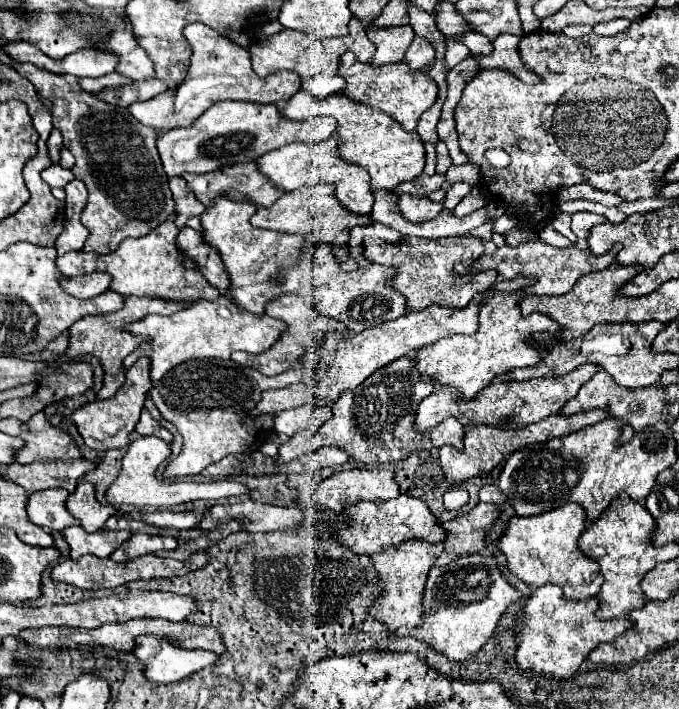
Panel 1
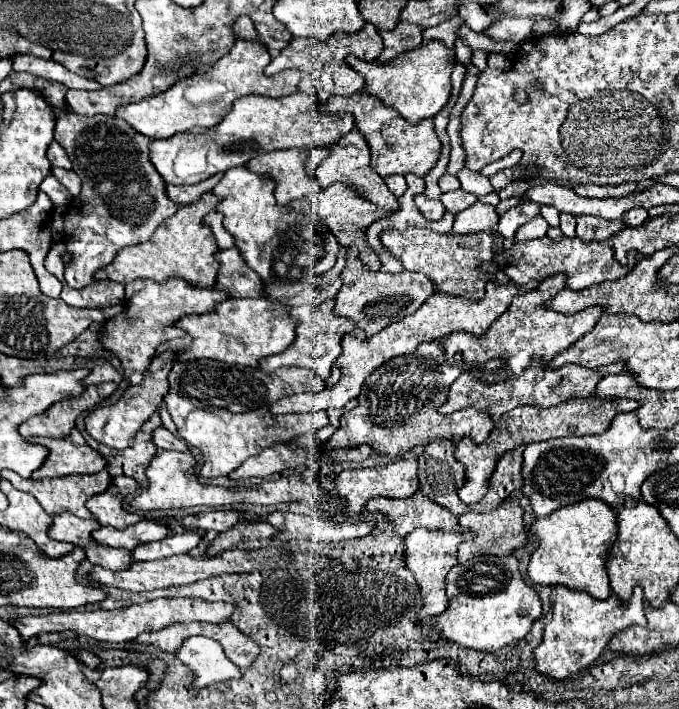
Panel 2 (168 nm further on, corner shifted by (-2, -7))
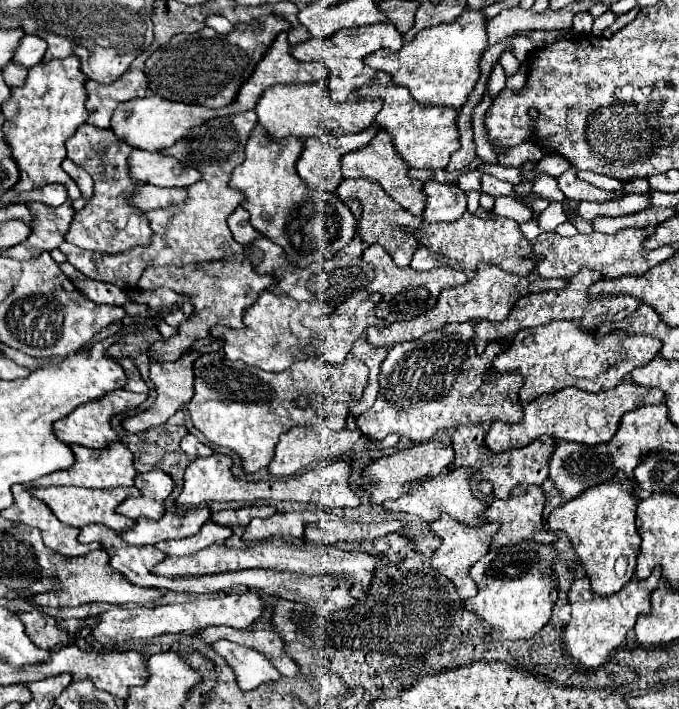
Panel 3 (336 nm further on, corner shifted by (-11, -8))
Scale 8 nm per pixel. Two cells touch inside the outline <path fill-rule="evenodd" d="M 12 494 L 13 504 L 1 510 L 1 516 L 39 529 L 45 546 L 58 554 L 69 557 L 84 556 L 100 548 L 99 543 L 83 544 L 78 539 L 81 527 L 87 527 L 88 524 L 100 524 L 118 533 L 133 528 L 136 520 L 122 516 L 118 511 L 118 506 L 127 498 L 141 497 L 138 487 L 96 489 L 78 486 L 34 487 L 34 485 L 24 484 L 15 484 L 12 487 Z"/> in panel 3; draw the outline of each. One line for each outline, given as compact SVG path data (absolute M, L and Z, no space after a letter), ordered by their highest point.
M15 484L12 487L12 494L14 498L13 504L11 504L9 508L1 510L1 516L7 520L27 524L27 526L39 529L45 546L48 546L50 550L63 556L75 557L84 556L88 554L88 552L100 548L99 543L83 544L78 539L81 530L77 527L67 526L63 524L63 522L60 522L59 518L53 514L51 508L43 503L43 500L32 496L31 491L28 491L28 486L24 484Z
M29 485L28 491L31 491L32 496L35 496L35 498L43 500L43 503L51 508L59 521L67 526L81 529L81 527L87 527L88 524L100 524L112 528L118 533L126 532L127 529L133 528L136 523L136 520L122 516L118 511L118 506L127 498L141 497L138 487L96 489L78 486L34 487L34 485Z

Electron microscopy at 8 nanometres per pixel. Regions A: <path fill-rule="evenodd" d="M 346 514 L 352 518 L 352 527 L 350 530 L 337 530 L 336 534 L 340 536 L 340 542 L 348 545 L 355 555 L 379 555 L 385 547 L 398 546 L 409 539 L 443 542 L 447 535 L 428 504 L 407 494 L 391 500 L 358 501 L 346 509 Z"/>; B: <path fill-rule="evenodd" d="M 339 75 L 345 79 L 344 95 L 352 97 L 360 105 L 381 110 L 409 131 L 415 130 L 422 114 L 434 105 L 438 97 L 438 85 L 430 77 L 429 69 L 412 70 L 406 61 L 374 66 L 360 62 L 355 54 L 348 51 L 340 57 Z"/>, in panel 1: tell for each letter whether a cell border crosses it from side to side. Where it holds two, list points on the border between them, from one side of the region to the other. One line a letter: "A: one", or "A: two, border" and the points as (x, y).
A: one
B: one

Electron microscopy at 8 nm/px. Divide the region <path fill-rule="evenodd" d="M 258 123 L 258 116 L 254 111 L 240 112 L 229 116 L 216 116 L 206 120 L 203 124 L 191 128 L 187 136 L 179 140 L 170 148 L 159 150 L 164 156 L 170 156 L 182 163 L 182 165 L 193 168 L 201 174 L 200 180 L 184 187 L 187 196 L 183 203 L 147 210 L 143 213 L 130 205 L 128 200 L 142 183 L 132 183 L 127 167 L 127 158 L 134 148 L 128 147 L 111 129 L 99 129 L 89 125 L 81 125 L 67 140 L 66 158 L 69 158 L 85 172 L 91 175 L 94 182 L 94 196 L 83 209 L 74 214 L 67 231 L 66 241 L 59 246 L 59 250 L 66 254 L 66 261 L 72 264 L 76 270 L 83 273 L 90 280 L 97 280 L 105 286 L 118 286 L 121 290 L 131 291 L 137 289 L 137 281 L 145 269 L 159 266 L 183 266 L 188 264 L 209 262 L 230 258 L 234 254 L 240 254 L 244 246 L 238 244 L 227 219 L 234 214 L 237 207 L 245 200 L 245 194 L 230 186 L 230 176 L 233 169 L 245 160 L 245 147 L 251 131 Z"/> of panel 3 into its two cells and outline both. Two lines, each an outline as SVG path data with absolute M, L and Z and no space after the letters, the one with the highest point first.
M254 111L216 116L191 128L187 136L170 148L159 150L164 156L173 157L182 165L198 171L201 178L198 182L184 187L187 196L183 203L147 210L144 213L152 230L151 242L145 246L111 254L99 250L83 250L65 241L58 249L66 254L66 261L90 280L131 291L137 289L137 281L140 280L142 272L149 267L183 266L240 254L244 246L233 239L227 219L246 197L243 192L230 186L230 176L233 169L245 160L245 147L257 123L258 116Z
M81 125L67 140L66 158L69 158L85 172L91 175L94 182L94 196L83 209L74 214L67 231L66 242L75 244L83 250L125 252L137 246L145 246L151 242L152 230L143 212L136 210L128 200L142 183L132 183L127 167L127 158L134 148L128 147L111 129L99 129L89 125Z

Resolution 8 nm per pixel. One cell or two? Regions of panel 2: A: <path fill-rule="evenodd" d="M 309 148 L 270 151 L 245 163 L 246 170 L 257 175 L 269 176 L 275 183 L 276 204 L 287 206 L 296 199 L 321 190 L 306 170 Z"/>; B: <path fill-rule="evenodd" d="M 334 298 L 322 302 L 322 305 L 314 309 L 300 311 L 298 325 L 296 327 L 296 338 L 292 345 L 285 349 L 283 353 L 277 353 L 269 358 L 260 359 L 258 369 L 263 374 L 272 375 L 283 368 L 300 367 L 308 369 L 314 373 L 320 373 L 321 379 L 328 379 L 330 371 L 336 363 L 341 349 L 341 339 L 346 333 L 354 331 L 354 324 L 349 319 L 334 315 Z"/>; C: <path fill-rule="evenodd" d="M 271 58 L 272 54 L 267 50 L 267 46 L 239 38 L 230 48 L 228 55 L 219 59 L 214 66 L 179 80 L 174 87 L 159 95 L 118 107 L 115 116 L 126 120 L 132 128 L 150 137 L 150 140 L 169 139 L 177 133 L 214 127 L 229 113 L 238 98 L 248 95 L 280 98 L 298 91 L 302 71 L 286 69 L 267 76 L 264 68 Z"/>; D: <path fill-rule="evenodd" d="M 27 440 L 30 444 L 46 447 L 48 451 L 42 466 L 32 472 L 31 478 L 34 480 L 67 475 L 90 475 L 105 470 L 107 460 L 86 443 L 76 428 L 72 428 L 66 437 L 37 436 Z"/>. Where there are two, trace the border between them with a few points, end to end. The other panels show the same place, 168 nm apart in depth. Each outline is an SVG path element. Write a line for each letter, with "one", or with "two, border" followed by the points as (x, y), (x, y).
A: one
B: one
C: one
D: one

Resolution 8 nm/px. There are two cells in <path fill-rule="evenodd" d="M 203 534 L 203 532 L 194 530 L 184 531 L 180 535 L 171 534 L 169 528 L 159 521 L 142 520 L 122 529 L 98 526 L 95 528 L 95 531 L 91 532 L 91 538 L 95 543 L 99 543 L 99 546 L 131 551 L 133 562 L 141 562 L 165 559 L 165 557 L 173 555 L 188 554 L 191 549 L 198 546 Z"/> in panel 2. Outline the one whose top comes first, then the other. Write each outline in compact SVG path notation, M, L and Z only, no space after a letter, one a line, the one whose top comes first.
M142 520L122 529L98 526L91 532L91 538L99 546L132 552L137 545L162 540L169 534L171 531L161 522Z
M187 530L180 535L169 534L168 537L162 540L142 543L142 545L137 545L131 552L131 558L133 558L133 562L141 562L188 554L191 549L198 546L203 534L203 532Z

